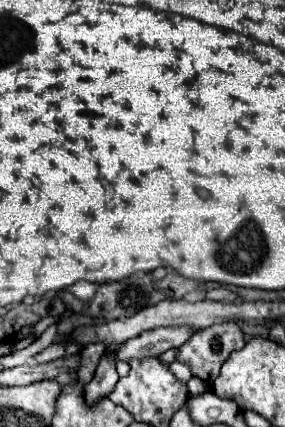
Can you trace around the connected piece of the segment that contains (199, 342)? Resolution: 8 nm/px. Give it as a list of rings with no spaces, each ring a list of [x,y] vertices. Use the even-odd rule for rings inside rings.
[[[236,323],[212,325],[196,331],[192,339],[180,347],[178,361],[190,363],[192,375],[200,377],[206,385],[212,385],[228,355],[242,349],[244,343],[244,333]]]

